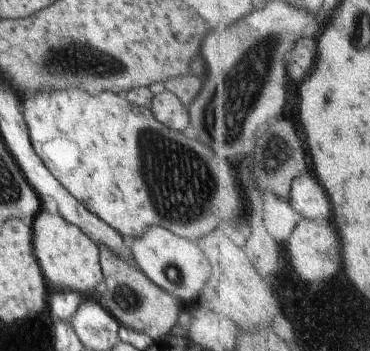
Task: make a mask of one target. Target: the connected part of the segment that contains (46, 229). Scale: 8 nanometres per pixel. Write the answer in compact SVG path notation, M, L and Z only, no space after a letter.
M41 208L36 213L30 228L32 252L47 290L73 290L77 293L87 293L95 287L95 283L103 279L96 243L83 235L76 225L65 221L61 214L49 213Z

